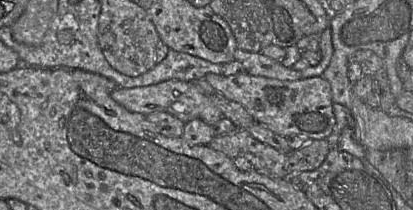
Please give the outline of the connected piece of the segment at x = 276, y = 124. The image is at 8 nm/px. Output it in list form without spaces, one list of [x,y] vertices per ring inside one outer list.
[[[209,73],[204,79],[225,98],[241,104],[255,122],[283,137],[321,140],[328,138],[334,130],[336,119],[331,85],[322,76],[281,81],[247,73],[231,76]]]

